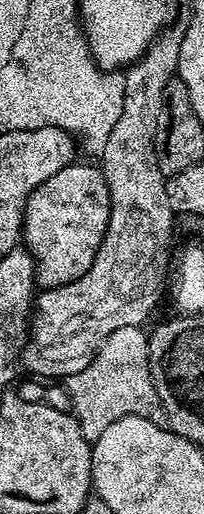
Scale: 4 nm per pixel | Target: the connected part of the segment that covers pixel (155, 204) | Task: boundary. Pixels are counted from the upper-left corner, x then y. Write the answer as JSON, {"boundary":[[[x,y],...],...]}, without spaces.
{"boundary":[[[176,20],[165,26],[159,36],[148,45],[142,57],[127,67],[126,73],[123,75],[124,99],[122,100],[122,112],[118,116],[118,120],[114,123],[114,129],[110,132],[110,140],[106,140],[106,148],[102,155],[104,179],[106,180],[106,188],[110,192],[110,220],[106,228],[106,236],[98,248],[98,256],[94,256],[94,264],[90,264],[88,271],[82,276],[78,276],[78,280],[74,280],[70,284],[62,284],[61,286],[50,286],[41,289],[37,293],[34,299],[34,313],[30,319],[30,329],[18,355],[19,365],[23,369],[25,366],[32,374],[41,374],[44,378],[67,380],[70,376],[82,372],[82,368],[86,368],[86,364],[90,364],[92,355],[96,353],[104,339],[110,336],[110,332],[118,332],[118,328],[126,328],[127,326],[143,327],[145,325],[144,321],[151,316],[152,309],[159,304],[160,297],[163,294],[165,297],[166,283],[170,278],[170,254],[168,258],[168,245],[171,244],[172,238],[174,239],[174,215],[170,208],[170,200],[166,200],[166,188],[164,187],[166,176],[158,168],[158,160],[156,159],[156,129],[158,128],[158,112],[162,112],[162,100],[166,92],[166,84],[170,84],[170,80],[177,77],[178,52],[182,52],[182,36],[186,32],[187,27],[187,21],[184,20],[181,20],[181,22]]]}

